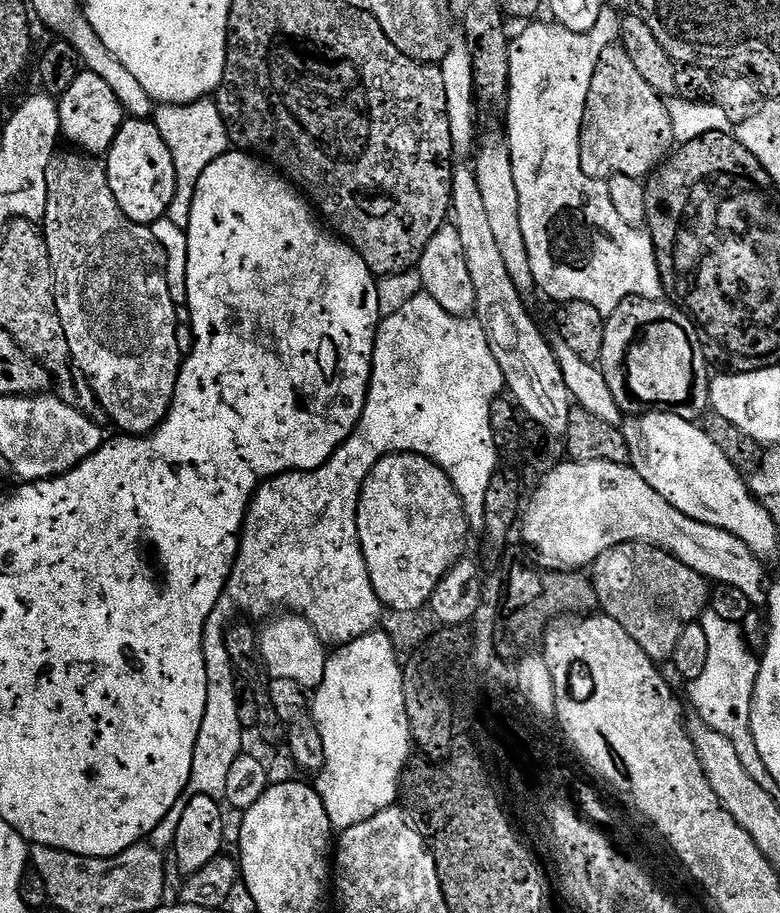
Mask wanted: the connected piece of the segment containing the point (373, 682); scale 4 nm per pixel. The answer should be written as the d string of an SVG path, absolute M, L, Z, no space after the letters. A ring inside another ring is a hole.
M377 628L352 643L339 645L329 655L324 680L312 696L311 714L323 738L326 760L324 770L329 776L315 781L314 787L326 806L333 829L340 832L372 818L384 809L386 802L394 796L400 766L408 750L412 722L404 692L403 665L400 657L390 648L392 639L391 633Z

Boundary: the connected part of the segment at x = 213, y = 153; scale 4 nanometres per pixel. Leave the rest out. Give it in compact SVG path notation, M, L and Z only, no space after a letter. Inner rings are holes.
M205 98L192 104L161 104L155 109L154 123L162 134L176 162L176 178L192 188L192 180L200 180L212 162L229 151L230 129L219 103Z

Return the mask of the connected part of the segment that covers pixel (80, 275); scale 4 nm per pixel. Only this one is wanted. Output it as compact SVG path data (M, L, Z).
M83 150L68 151L72 152L53 156L56 168L48 168L48 205L46 206L42 227L45 230L45 236L50 241L51 255L56 260L57 268L60 269L60 307L61 315L64 315L64 326L67 341L70 344L70 354L77 368L80 368L92 383L93 390L96 391L97 398L100 400L100 406L107 413L107 419L112 424L113 422L116 423L120 427L119 431L121 433L140 434L145 432L151 434L167 418L172 401L144 400L144 392L148 392L148 396L152 396L152 392L156 392L156 388L160 388L160 396L164 396L164 392L168 392L168 396L172 399L175 397L175 386L181 370L176 366L176 346L182 342L182 332L180 328L172 332L172 360L168 360L168 356L156 356L156 368L172 368L172 372L148 372L148 368L152 368L152 364L148 364L148 360L152 360L152 356L148 356L148 348L144 348L144 336L148 336L148 332L144 332L144 304L140 304L140 300L156 300L156 296L160 296L160 300L168 300L168 294L174 290L174 284L172 280L164 284L164 278L170 274L170 270L164 267L164 256L160 256L160 248L156 248L158 238L152 233L151 227L147 224L135 224L130 218L126 218L122 206L118 206L117 199L114 198L114 190L110 188L107 163Z

